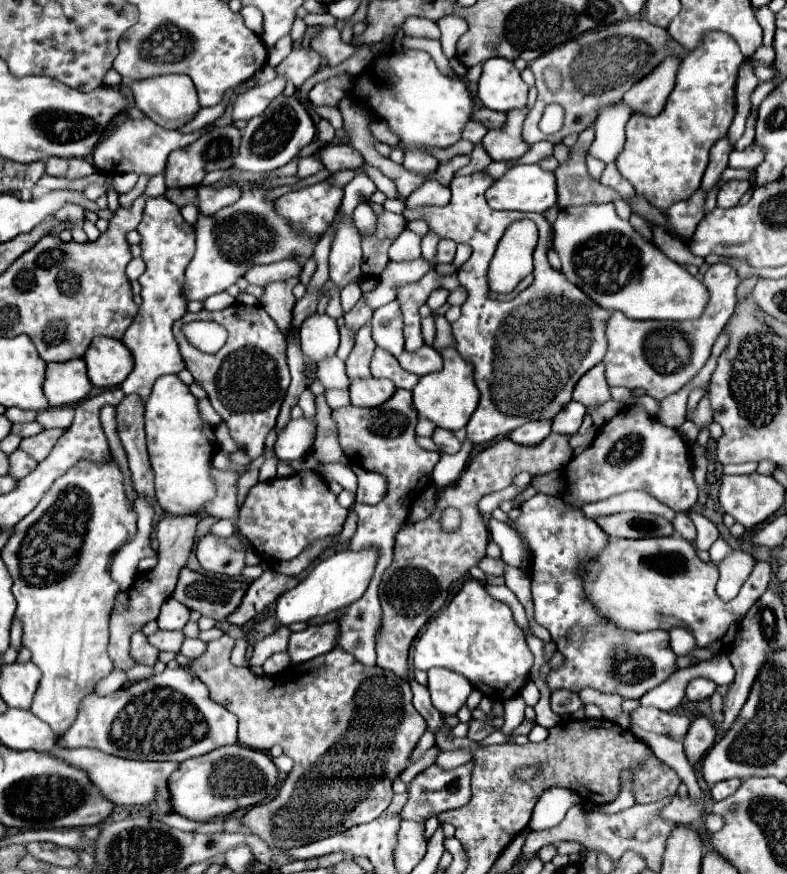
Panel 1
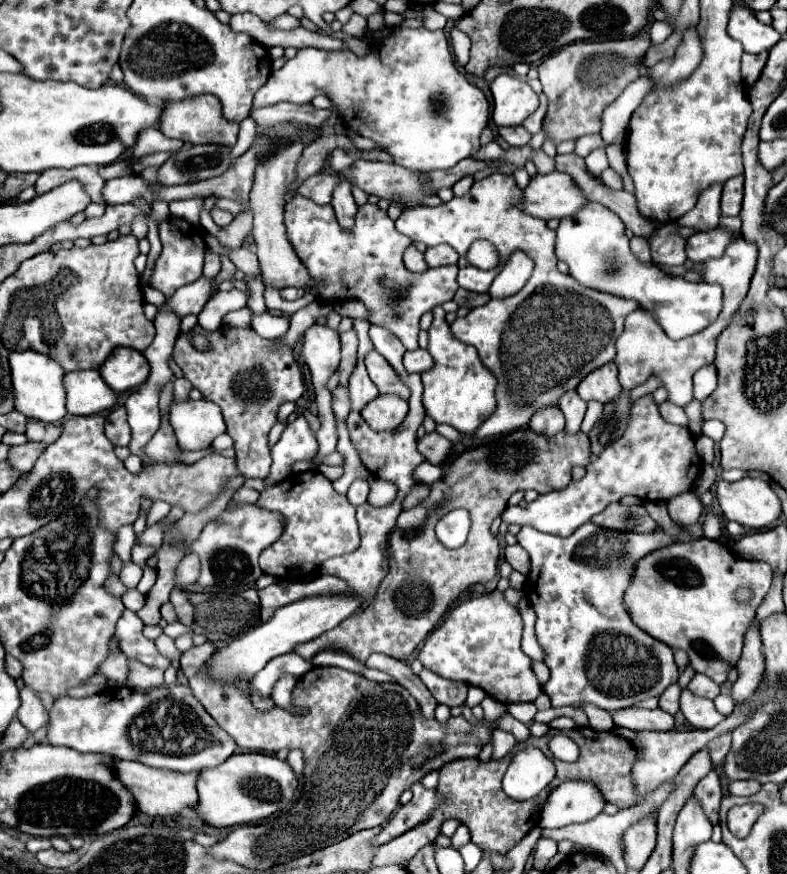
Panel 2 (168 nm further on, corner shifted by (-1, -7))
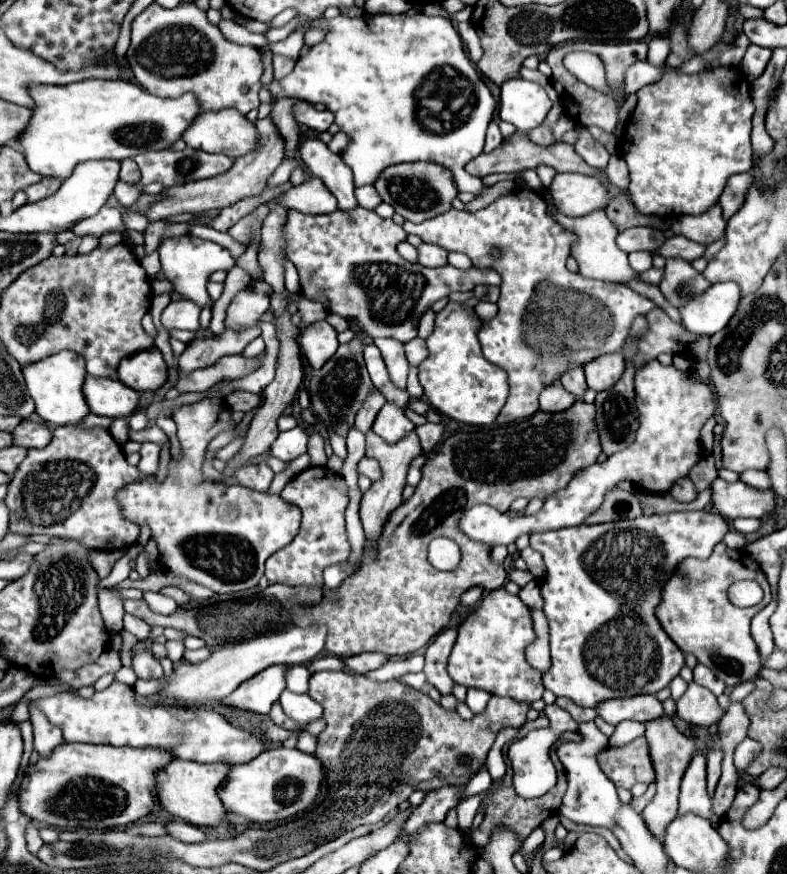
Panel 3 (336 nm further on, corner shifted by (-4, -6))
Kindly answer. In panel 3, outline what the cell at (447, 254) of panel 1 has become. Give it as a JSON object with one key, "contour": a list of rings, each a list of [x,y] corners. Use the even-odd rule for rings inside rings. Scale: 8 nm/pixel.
{"contour":[[[422,243],[418,247],[418,263],[424,267],[444,267],[448,263],[448,251],[438,245]]]}

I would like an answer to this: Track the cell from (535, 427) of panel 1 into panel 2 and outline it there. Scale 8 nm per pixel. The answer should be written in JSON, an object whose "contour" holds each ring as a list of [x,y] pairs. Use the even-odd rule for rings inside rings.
{"contour":[[[549,406],[549,408],[537,410],[529,422],[529,428],[539,434],[545,434],[545,436],[553,436],[553,434],[561,432],[565,428],[565,418],[563,418],[561,408]]]}

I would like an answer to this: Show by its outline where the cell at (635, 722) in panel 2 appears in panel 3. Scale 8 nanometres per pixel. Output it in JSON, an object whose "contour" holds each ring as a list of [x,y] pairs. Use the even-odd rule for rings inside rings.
{"contour":[[[636,695],[632,699],[610,699],[608,703],[600,703],[596,711],[610,725],[618,725],[626,719],[648,723],[664,717],[662,703],[656,701],[654,695]]]}

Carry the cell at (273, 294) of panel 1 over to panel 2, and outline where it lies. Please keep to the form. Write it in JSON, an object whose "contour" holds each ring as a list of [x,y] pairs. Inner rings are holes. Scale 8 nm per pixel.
{"contour":[[[295,140],[293,144],[289,144],[289,148],[281,148],[281,152],[273,156],[273,160],[265,160],[265,164],[257,168],[257,174],[253,180],[253,192],[251,192],[253,238],[255,238],[265,286],[273,286],[273,288],[287,288],[287,286],[309,288],[313,286],[313,280],[307,268],[301,264],[293,246],[287,240],[285,224],[283,224],[283,196],[295,182],[295,166],[297,166],[297,160],[301,158],[301,150],[303,150],[301,140]]]}

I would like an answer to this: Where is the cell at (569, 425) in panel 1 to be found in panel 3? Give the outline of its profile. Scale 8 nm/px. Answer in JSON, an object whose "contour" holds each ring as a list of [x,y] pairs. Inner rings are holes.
{"contour":[[[574,367],[572,371],[566,371],[566,373],[560,377],[560,381],[562,381],[562,387],[564,387],[568,393],[576,395],[576,399],[582,399],[584,393],[586,393],[586,389],[588,389],[588,385],[586,385],[586,381],[584,381],[584,369],[582,369],[582,367]]]}

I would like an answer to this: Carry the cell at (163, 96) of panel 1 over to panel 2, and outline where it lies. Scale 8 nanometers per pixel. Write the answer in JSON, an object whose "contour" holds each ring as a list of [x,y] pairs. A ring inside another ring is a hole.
{"contour":[[[197,96],[179,102],[165,102],[165,110],[161,116],[159,130],[167,138],[177,138],[191,144],[221,144],[221,146],[235,146],[239,124],[225,120],[221,112],[221,102],[217,96]]]}

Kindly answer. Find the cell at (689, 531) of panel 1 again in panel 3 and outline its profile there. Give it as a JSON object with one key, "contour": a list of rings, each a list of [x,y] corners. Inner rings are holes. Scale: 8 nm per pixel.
{"contour":[[[684,477],[684,479],[678,479],[670,491],[670,495],[676,499],[676,501],[694,501],[696,499],[696,487],[694,483]]]}

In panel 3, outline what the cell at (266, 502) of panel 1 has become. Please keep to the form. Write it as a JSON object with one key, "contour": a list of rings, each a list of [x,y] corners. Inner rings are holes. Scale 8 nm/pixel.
{"contour":[[[308,467],[306,471],[298,473],[294,479],[288,481],[280,497],[300,507],[302,525],[294,541],[282,547],[280,551],[276,551],[266,561],[266,577],[270,583],[284,583],[290,587],[294,585],[324,587],[322,571],[328,565],[346,561],[352,553],[352,547],[346,535],[346,523],[344,523],[344,511],[350,503],[348,485],[338,473],[332,473],[326,467]]]}

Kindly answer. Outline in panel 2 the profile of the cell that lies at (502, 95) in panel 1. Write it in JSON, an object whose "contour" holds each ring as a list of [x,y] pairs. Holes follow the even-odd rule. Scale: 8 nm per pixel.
{"contour":[[[501,74],[491,82],[493,122],[497,126],[519,126],[539,108],[539,98],[529,84]]]}

